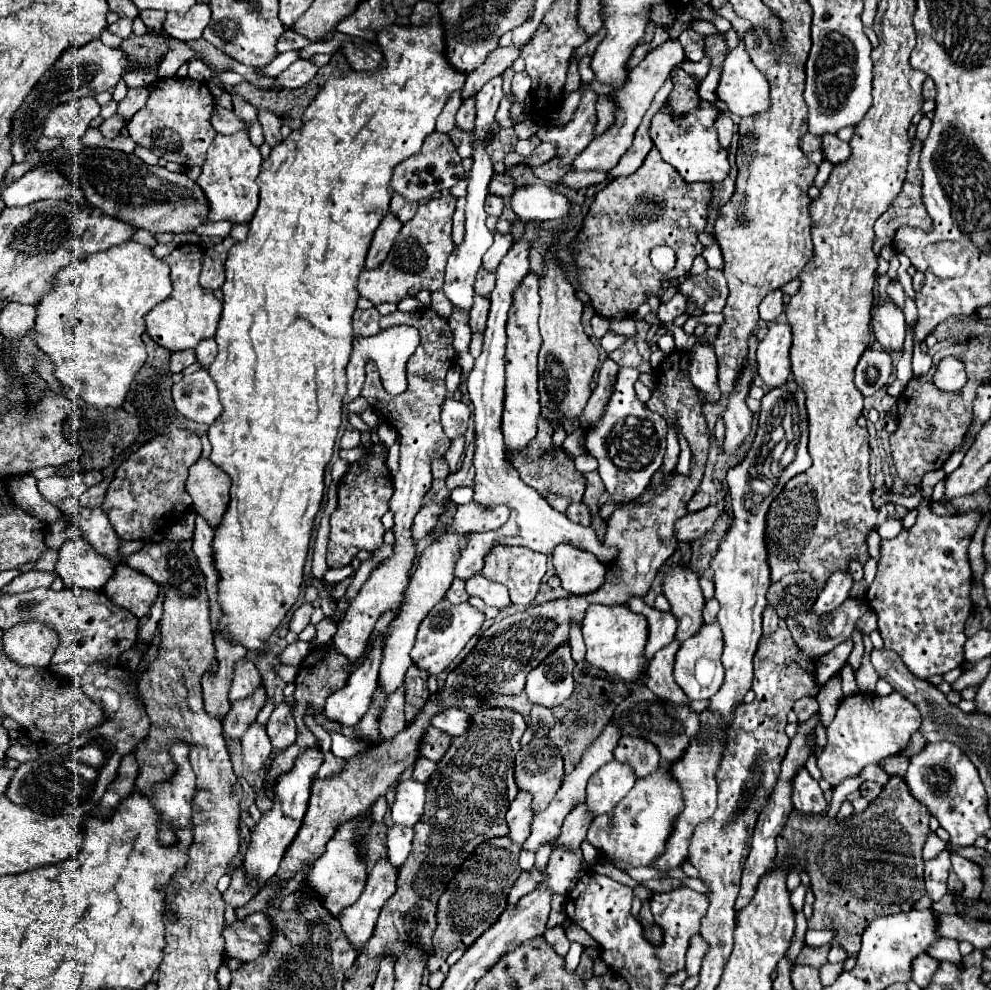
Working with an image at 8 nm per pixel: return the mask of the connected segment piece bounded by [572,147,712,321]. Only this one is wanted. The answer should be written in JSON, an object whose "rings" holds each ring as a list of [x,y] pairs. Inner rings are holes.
{"rings":[[[656,147],[634,175],[614,177],[598,191],[572,243],[576,279],[580,289],[588,293],[592,307],[596,311],[604,307],[604,317],[610,321],[628,319],[634,317],[642,303],[648,303],[648,293],[656,297],[662,295],[666,279],[676,281],[686,277],[694,257],[704,251],[698,235],[706,229],[710,199],[710,183],[686,183],[680,173],[662,159]],[[658,245],[668,245],[676,251],[676,267],[668,277],[650,261],[650,251]]]}

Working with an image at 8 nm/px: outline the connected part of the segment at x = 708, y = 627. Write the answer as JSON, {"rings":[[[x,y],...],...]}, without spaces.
{"rings":[[[718,621],[706,623],[692,639],[686,639],[686,643],[680,645],[676,653],[676,665],[674,665],[674,679],[682,687],[682,691],[688,695],[690,701],[696,699],[710,699],[724,679],[724,667],[720,661],[722,655],[722,631]]]}

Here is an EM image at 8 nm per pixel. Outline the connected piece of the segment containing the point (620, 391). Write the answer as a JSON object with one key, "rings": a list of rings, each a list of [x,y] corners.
{"rings":[[[622,367],[618,371],[614,395],[602,419],[586,431],[586,451],[598,459],[598,473],[616,503],[636,499],[660,469],[666,453],[666,419],[650,411],[646,403],[636,397],[636,379],[638,371],[632,367]]]}

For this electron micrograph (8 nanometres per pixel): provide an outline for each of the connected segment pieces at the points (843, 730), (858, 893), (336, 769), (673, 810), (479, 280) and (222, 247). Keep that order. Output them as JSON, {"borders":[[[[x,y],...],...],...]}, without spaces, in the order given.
{"borders":[[[[896,691],[888,697],[857,693],[844,697],[834,721],[828,725],[828,743],[818,757],[822,777],[838,787],[848,777],[858,777],[866,765],[878,765],[882,759],[900,753],[920,727],[920,711]]],[[[890,777],[888,785],[882,793],[870,803],[864,813],[854,813],[848,821],[828,819],[826,815],[802,815],[802,811],[792,811],[788,815],[786,827],[782,827],[776,843],[778,855],[782,861],[784,855],[792,857],[794,865],[806,865],[806,873],[810,875],[812,891],[816,895],[814,915],[808,921],[810,929],[832,929],[834,939],[832,945],[840,945],[848,957],[858,955],[858,933],[866,927],[868,921],[888,915],[888,913],[906,913],[914,907],[914,903],[926,893],[922,887],[922,847],[928,833],[930,813],[918,799],[910,795],[906,781],[902,777]]],[[[322,747],[320,751],[322,751],[322,755],[324,755],[324,761],[322,761],[322,765],[320,765],[318,773],[314,775],[314,781],[316,781],[316,779],[334,777],[334,775],[342,773],[342,769],[346,767],[346,759],[336,757],[336,755],[330,751],[330,747]]],[[[660,767],[654,775],[636,781],[632,791],[610,813],[596,817],[590,825],[586,839],[604,855],[614,855],[622,859],[624,865],[616,863],[616,867],[620,867],[622,871],[626,871],[629,866],[648,867],[664,851],[672,823],[680,811],[682,811],[680,787],[668,775],[668,769]]],[[[480,269],[478,275],[476,275],[474,291],[476,291],[478,295],[482,295],[482,297],[490,297],[490,291],[494,289],[494,281],[496,281],[494,273],[490,273],[490,271],[486,271],[486,269]]],[[[226,237],[220,245],[214,245],[206,249],[206,257],[202,263],[202,273],[200,273],[200,285],[206,289],[220,289],[224,285],[224,263],[228,257],[228,249],[236,241],[232,237]]]]}

